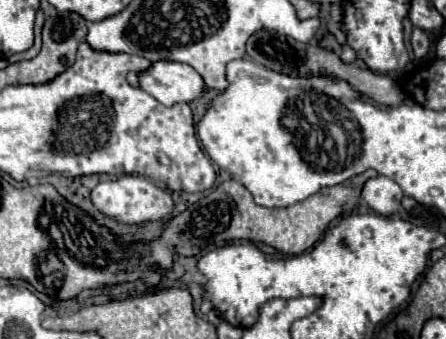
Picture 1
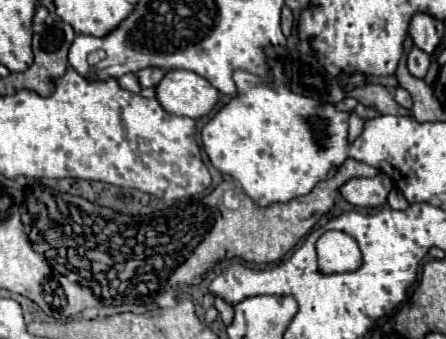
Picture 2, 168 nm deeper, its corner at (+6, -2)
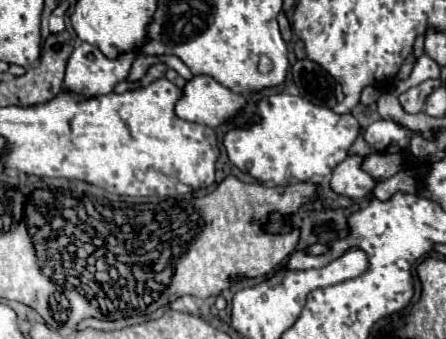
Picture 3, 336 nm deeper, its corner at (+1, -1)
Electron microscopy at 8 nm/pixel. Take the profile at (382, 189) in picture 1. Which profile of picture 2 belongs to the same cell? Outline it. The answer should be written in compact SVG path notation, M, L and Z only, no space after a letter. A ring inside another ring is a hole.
M378 173L376 177L370 177L370 179L356 177L356 179L346 181L340 187L340 193L352 205L376 209L376 207L386 205L386 199L388 199L388 193L392 191L392 187L394 185L390 183L390 179L384 173Z

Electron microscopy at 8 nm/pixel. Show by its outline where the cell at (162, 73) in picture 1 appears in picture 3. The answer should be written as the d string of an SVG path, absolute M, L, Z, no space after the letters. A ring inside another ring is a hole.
M195 76L191 82L185 84L183 88L183 96L175 106L175 112L179 118L189 120L189 122L197 122L197 124L205 124L211 128L217 128L229 120L233 120L245 106L245 98L239 94L233 94L229 88L221 86L219 82L215 82L211 76Z

